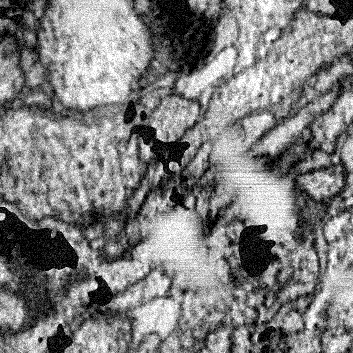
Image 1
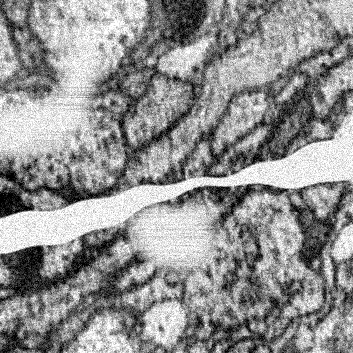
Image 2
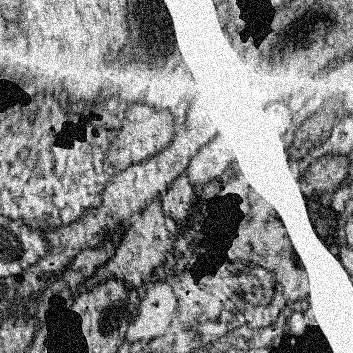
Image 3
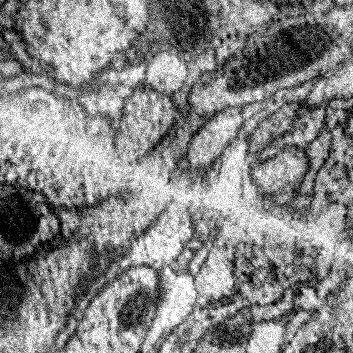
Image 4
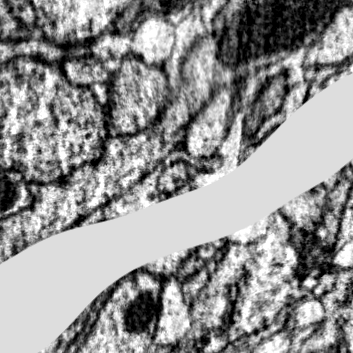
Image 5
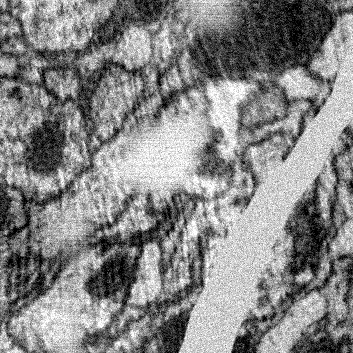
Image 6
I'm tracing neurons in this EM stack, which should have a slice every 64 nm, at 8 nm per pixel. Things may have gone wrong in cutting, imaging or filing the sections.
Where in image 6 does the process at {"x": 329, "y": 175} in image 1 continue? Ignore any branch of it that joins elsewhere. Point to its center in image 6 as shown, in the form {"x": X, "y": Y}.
{"x": 267, "y": 162}

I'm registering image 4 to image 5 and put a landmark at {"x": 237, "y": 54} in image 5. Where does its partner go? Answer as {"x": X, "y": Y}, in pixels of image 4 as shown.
{"x": 244, "y": 86}

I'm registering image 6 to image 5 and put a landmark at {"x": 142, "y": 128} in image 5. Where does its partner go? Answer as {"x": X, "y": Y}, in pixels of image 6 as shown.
{"x": 121, "y": 132}

